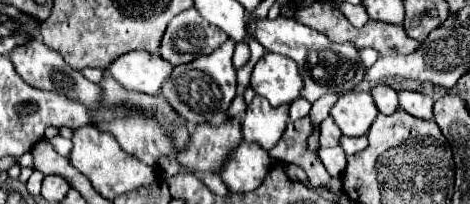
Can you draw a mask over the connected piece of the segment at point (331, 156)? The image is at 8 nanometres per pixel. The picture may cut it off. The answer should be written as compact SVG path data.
M334 146L334 148L322 148L318 152L318 156L320 156L324 168L330 172L330 176L334 176L334 178L342 176L342 172L346 168L346 154L344 154L342 148L338 148L338 146Z

